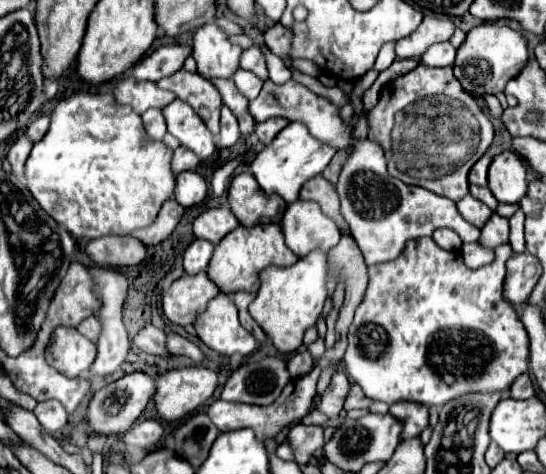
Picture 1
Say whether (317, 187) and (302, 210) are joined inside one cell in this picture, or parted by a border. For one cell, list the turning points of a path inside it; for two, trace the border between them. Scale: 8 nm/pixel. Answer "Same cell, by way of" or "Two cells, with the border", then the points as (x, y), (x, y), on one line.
Two cells, with the border (300, 198), (318, 203), (321, 211), (337, 224), (340, 232), (342, 232), (342, 236)

